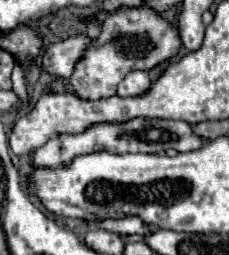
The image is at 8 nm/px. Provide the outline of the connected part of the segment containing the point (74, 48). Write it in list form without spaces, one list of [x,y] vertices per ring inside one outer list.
[[[87,34],[71,36],[67,40],[49,44],[43,54],[43,68],[53,76],[69,78],[75,70],[75,64],[85,56],[91,46],[91,38]]]

